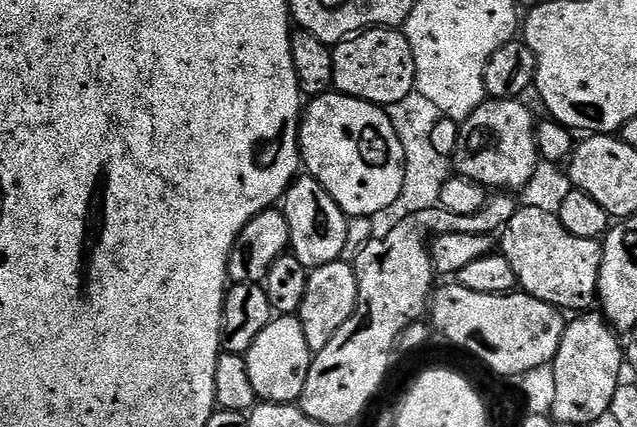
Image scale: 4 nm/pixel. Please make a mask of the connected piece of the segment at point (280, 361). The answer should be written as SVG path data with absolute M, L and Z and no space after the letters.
M275 315L270 324L264 326L260 334L256 334L256 342L252 342L244 355L248 374L252 377L252 390L256 390L259 401L267 404L293 404L301 401L304 382L308 382L312 353L297 315Z

